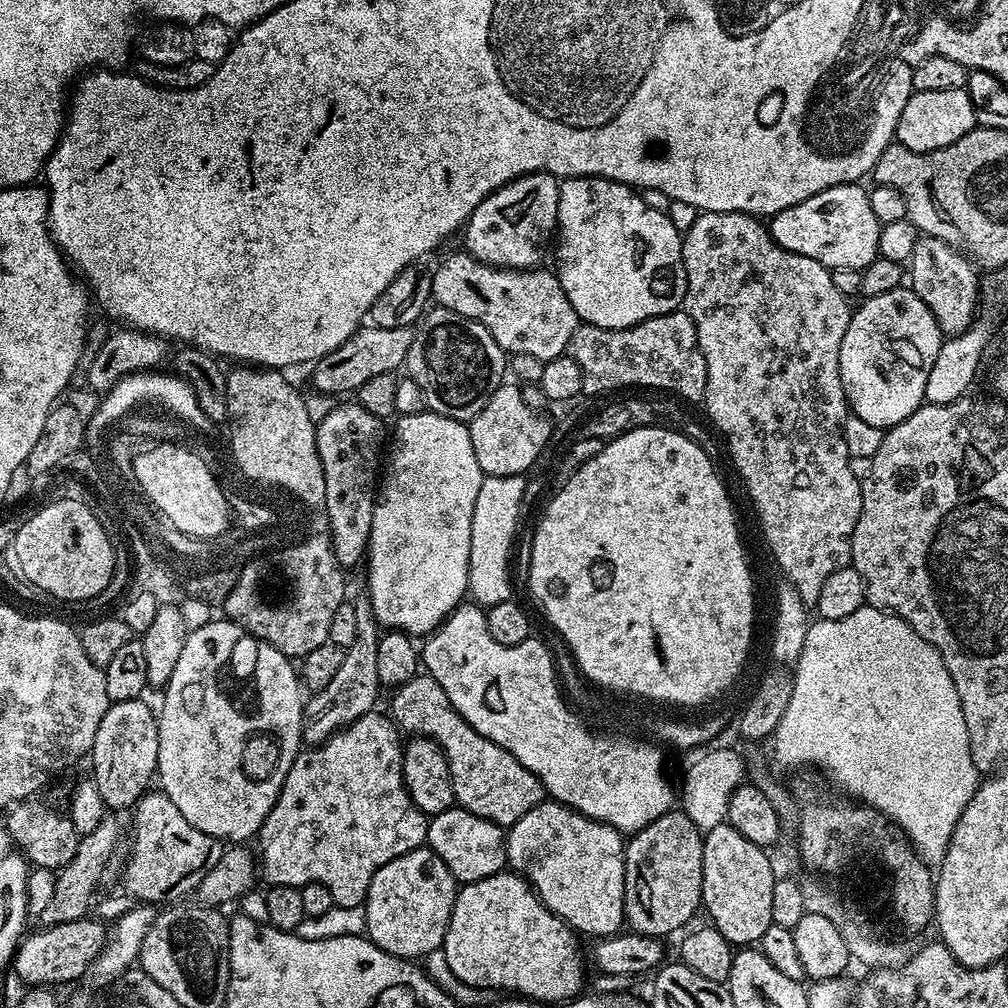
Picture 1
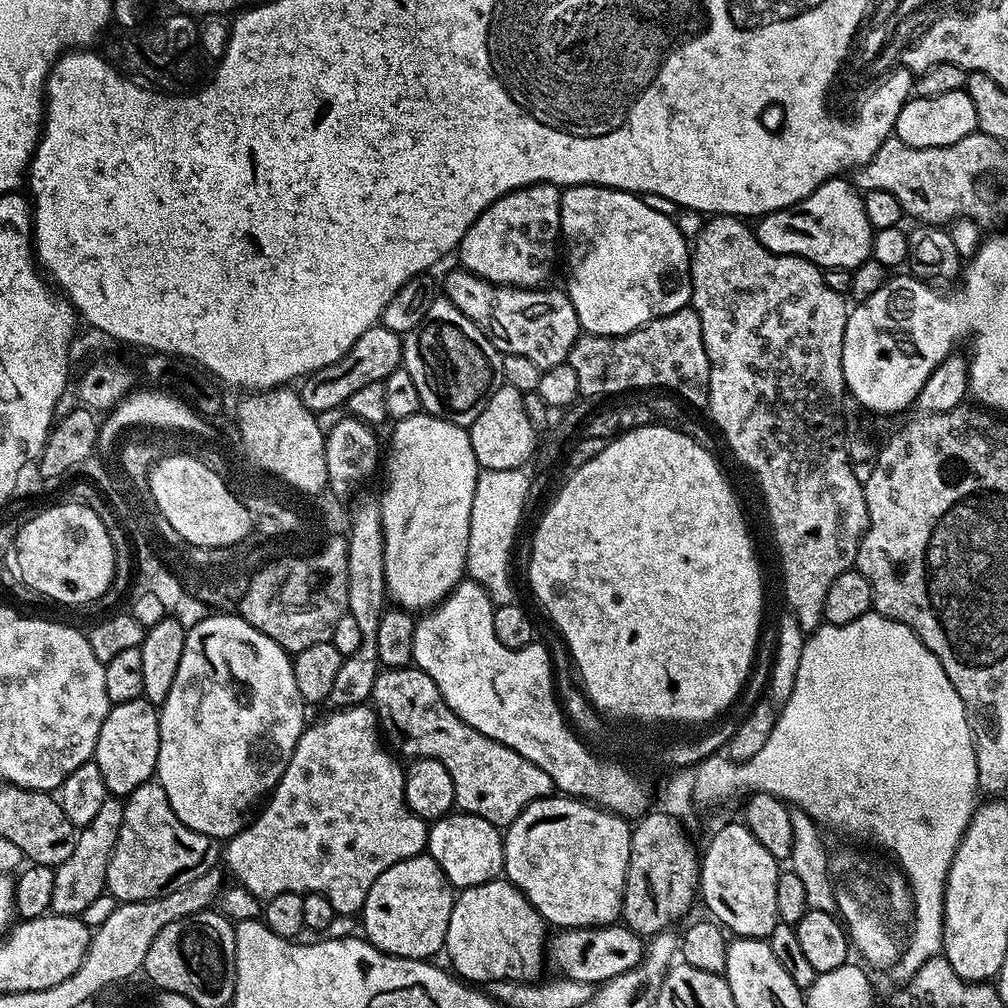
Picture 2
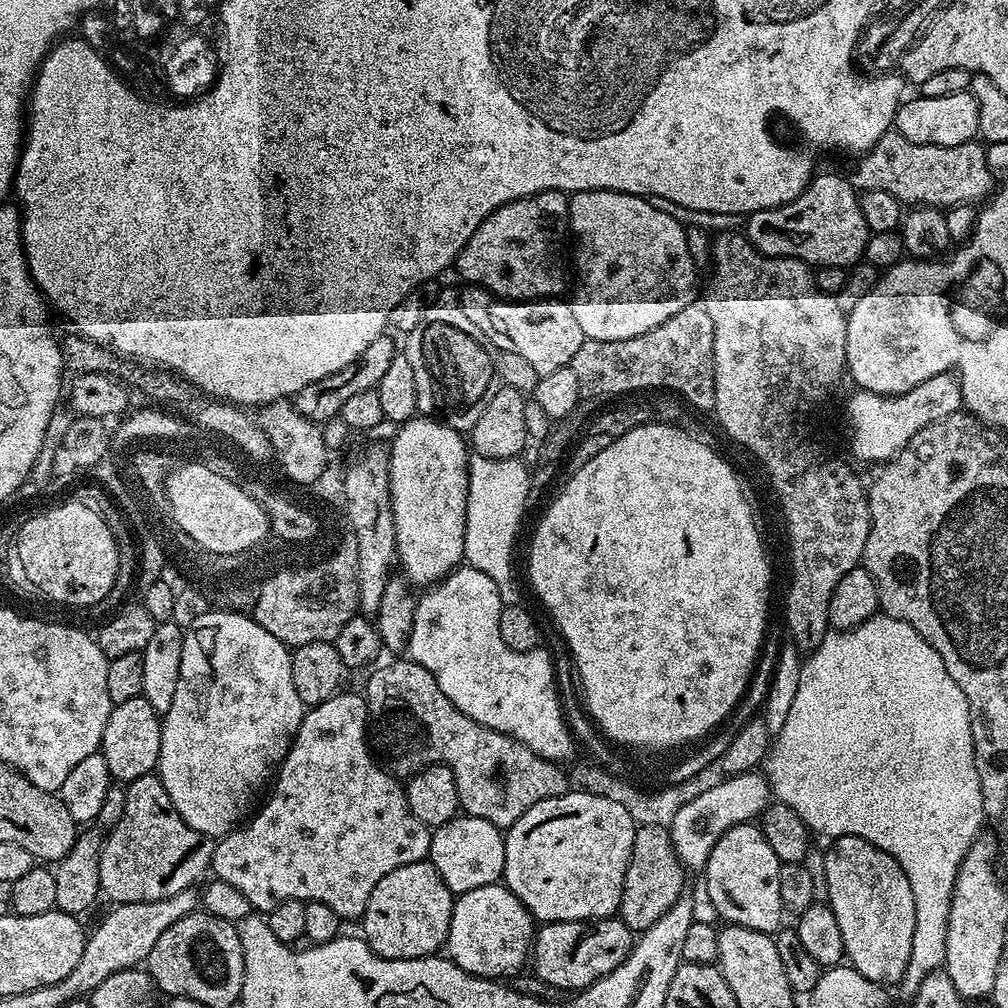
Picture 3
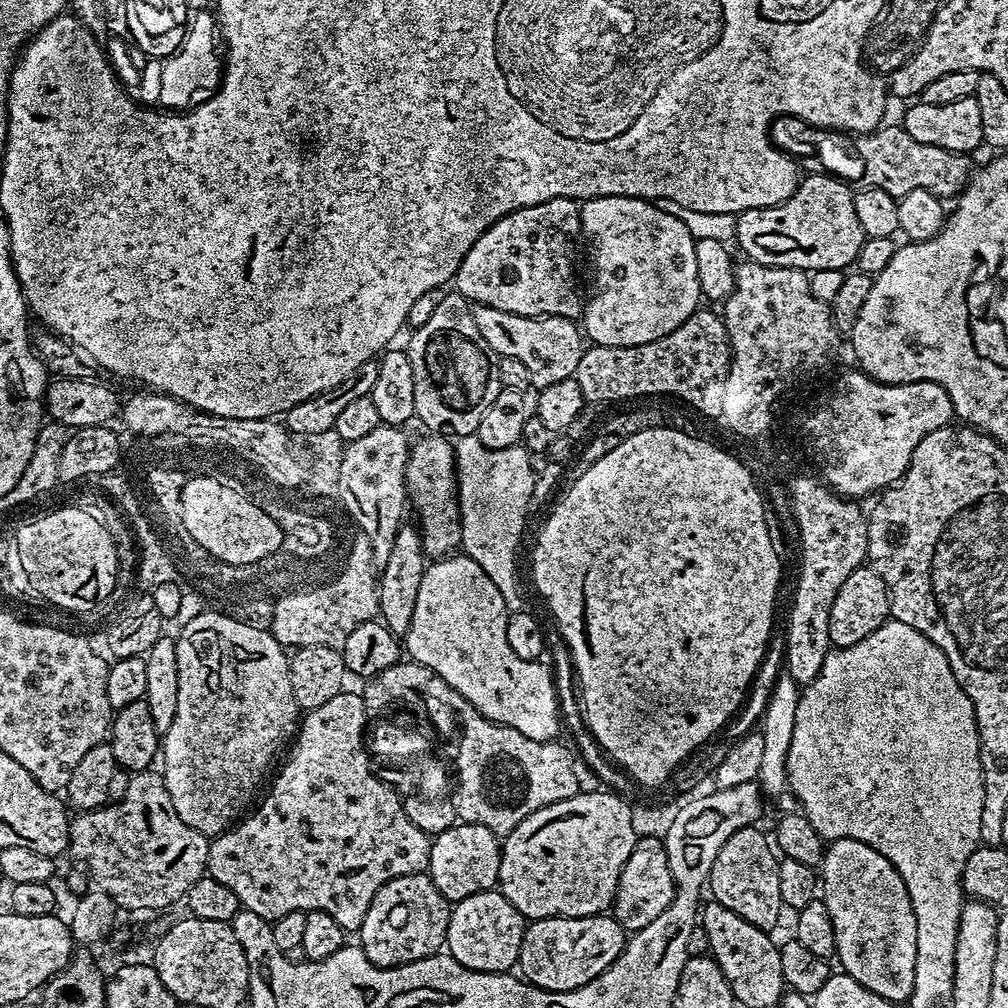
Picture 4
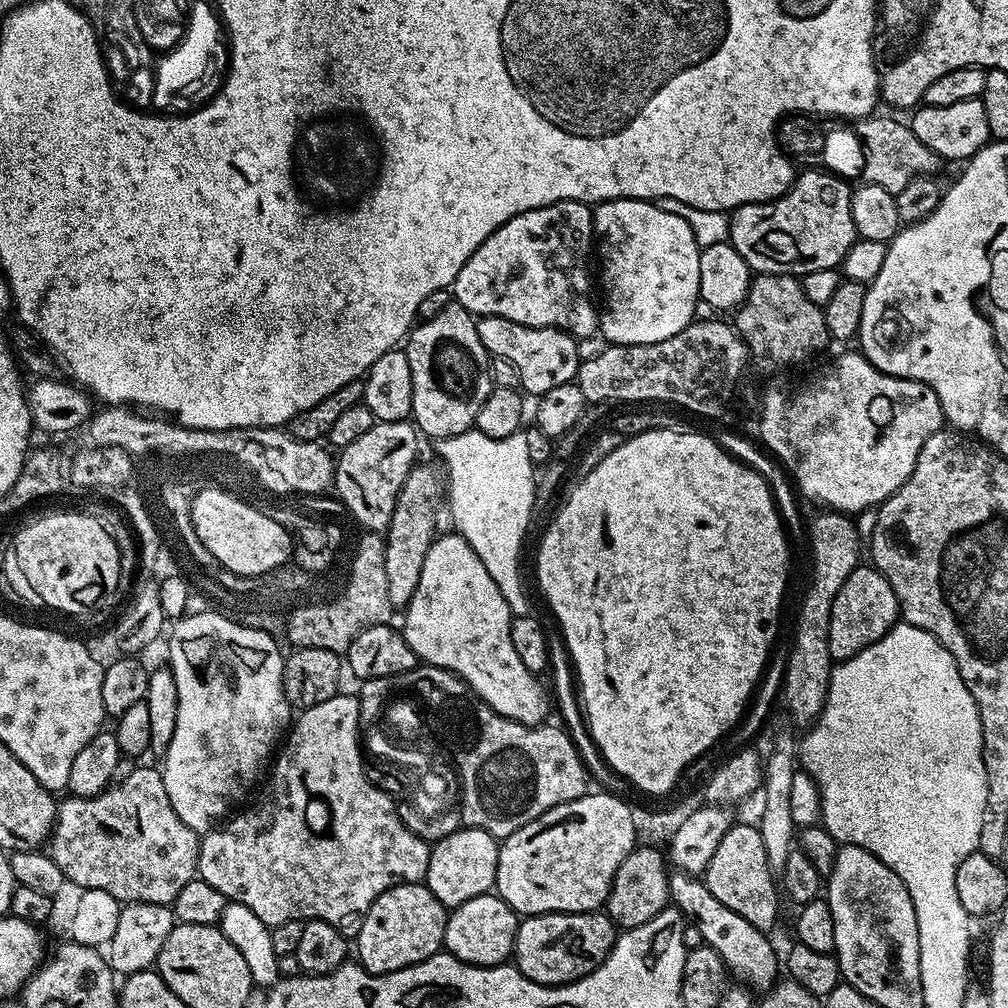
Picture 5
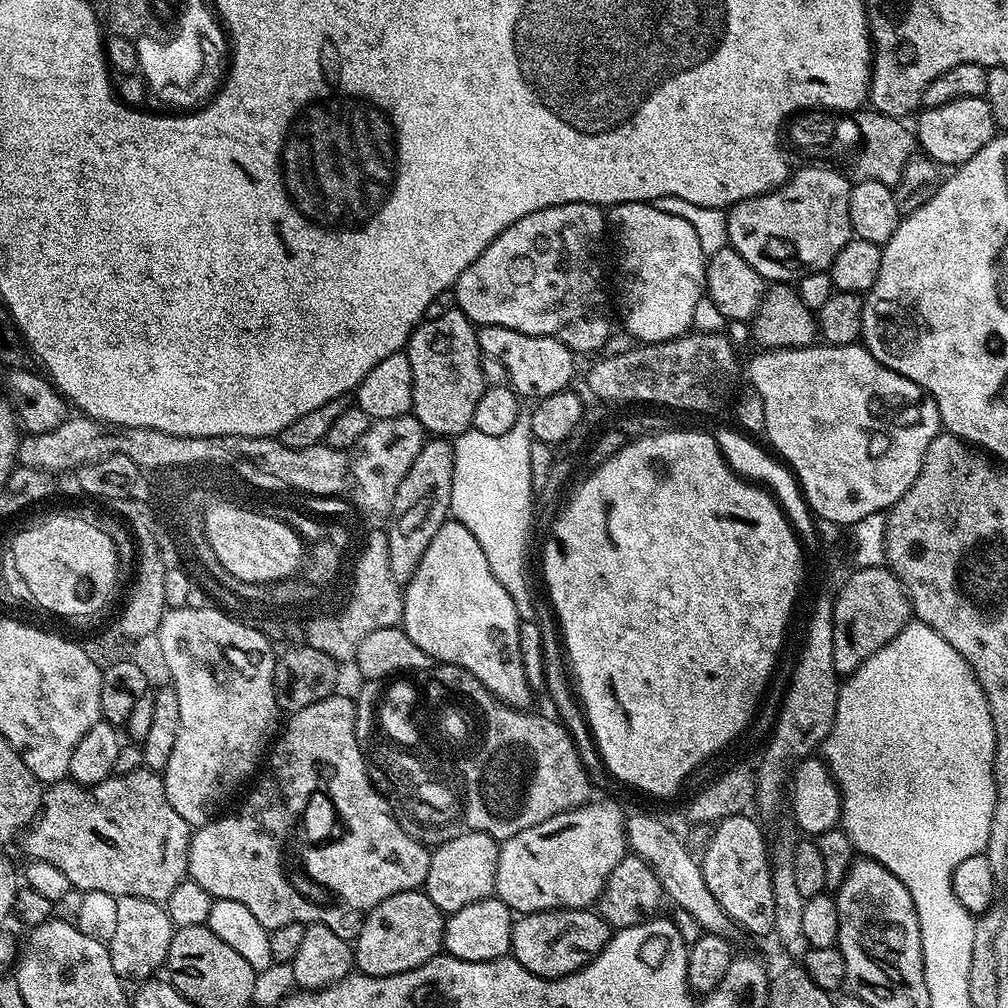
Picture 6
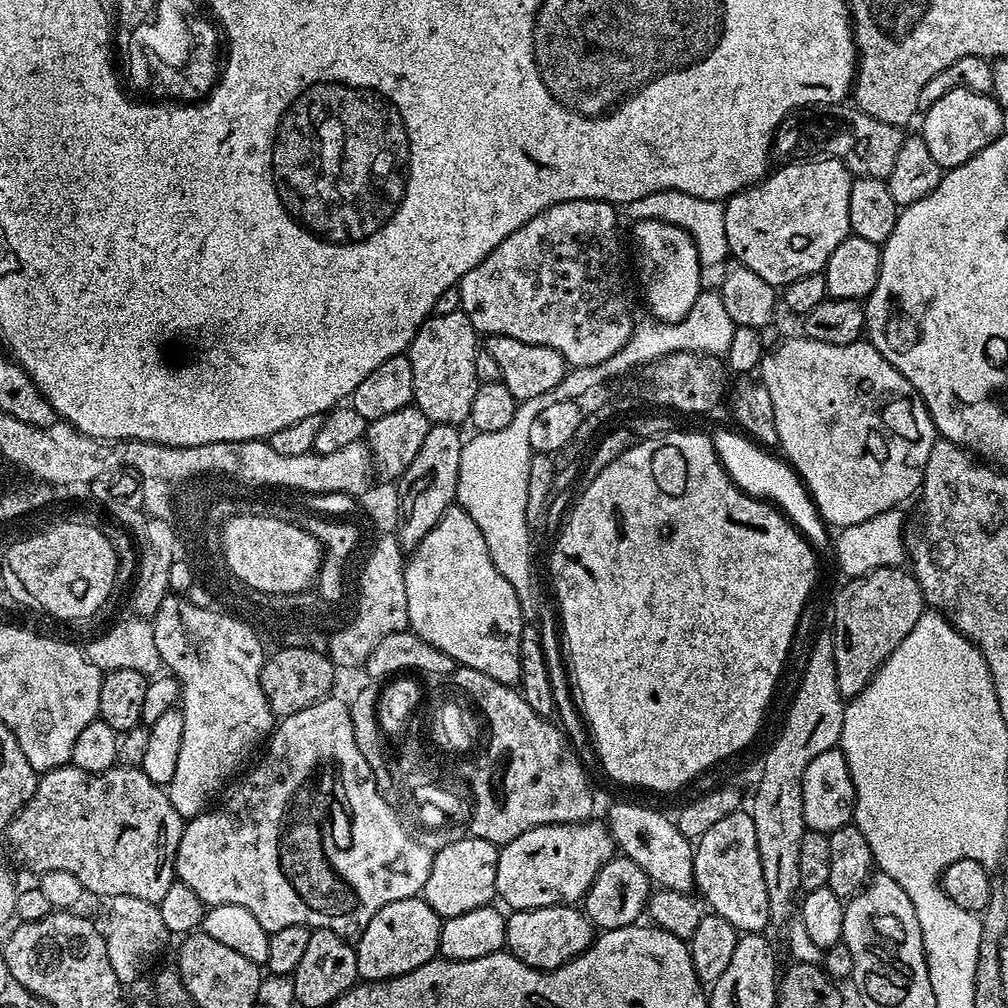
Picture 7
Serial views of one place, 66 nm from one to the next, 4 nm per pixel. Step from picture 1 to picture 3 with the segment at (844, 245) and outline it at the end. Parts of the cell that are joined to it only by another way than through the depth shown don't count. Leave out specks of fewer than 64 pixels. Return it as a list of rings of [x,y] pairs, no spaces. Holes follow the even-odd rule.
[[[828,172],[825,176],[813,175],[812,181],[798,198],[788,204],[779,204],[776,208],[767,208],[761,212],[751,213],[747,217],[748,229],[746,235],[748,243],[753,244],[764,256],[789,256],[795,260],[802,260],[809,266],[838,266],[848,268],[857,263],[864,255],[864,247],[868,245],[870,235],[866,226],[866,218],[862,218],[860,198],[851,179],[835,176]]]

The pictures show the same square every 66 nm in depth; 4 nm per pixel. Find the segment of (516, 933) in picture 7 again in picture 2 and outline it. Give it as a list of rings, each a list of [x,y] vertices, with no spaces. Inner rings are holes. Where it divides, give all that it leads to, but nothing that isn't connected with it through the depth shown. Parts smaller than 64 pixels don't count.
[[[623,922],[602,924],[599,928],[565,928],[555,933],[557,936],[548,944],[548,956],[559,975],[574,982],[590,982],[597,986],[613,980],[616,976],[634,970],[644,961],[645,937],[630,930]]]

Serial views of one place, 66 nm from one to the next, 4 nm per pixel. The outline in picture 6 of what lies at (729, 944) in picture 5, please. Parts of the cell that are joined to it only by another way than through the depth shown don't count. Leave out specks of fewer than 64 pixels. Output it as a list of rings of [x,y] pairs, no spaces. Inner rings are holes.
[[[656,816],[627,817],[624,832],[628,835],[628,848],[631,855],[641,856],[654,870],[660,883],[660,891],[665,897],[673,900],[676,908],[686,910],[688,914],[702,926],[705,932],[713,932],[715,936],[731,937],[734,931],[732,920],[718,906],[718,898],[710,894],[706,886],[706,878],[700,869],[700,861],[686,845],[680,841],[680,836],[668,824],[663,824]]]

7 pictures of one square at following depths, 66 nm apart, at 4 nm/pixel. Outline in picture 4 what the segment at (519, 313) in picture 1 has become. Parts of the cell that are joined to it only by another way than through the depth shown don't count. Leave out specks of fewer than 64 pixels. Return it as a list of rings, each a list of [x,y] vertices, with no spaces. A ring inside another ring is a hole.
[[[481,304],[475,305],[471,313],[474,326],[478,326],[478,334],[486,338],[497,357],[518,358],[518,362],[526,366],[528,382],[533,389],[539,390],[554,382],[575,377],[578,362],[586,347],[576,320],[567,320],[561,316],[506,314],[506,310],[494,310],[494,306]]]

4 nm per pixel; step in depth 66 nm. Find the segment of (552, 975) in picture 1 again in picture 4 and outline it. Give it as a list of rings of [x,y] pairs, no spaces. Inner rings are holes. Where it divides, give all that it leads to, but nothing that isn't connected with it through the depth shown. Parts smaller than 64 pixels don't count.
[[[498,890],[491,892],[479,892],[478,894],[470,894],[470,898],[462,898],[461,900],[455,901],[451,905],[452,917],[448,923],[448,939],[446,941],[446,952],[447,955],[453,956],[458,962],[462,962],[462,966],[466,966],[470,970],[478,970],[479,972],[508,972],[509,970],[517,967],[517,960],[519,958],[519,951],[522,950],[523,934],[526,927],[526,917],[518,911],[509,900],[502,895]]]

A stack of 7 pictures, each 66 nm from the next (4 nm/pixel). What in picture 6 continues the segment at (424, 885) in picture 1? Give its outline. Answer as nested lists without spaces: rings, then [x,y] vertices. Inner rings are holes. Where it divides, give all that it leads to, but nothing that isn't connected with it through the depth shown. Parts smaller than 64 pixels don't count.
[[[427,891],[399,892],[386,902],[378,902],[374,910],[365,918],[364,925],[354,941],[354,964],[366,976],[393,976],[399,972],[409,972],[422,966],[441,951],[444,942],[444,922],[446,916],[434,902],[430,902]]]

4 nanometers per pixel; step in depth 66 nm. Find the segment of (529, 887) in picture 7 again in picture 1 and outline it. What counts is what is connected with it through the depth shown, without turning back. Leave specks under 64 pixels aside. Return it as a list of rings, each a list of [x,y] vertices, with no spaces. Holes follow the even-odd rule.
[[[545,802],[534,806],[506,832],[508,846],[507,867],[522,874],[555,916],[565,921],[569,928],[588,936],[611,938],[625,927],[624,918],[624,846],[625,837],[617,828],[568,808],[565,804]]]

